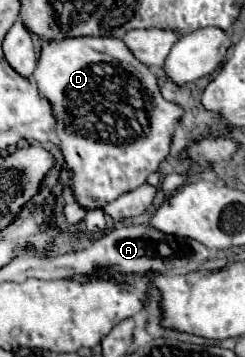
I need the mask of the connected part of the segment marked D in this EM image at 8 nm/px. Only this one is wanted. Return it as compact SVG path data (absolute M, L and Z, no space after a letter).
M73 37L73 39L63 39L63 41L51 41L51 43L47 41L47 43L41 45L41 57L37 61L37 69L35 69L33 77L37 81L41 97L45 97L51 103L51 111L55 115L55 135L59 137L59 149L63 153L65 167L71 173L73 197L75 197L75 201L81 207L85 207L85 209L95 209L95 207L103 209L107 203L115 201L123 193L133 191L139 185L143 185L147 181L147 177L153 171L157 171L159 165L167 159L169 149L171 149L171 141L173 141L173 135L175 135L175 129L177 129L177 125L179 125L179 121L181 121L185 111L183 111L181 105L163 99L155 73L147 65L139 63L139 59L135 59L135 55L131 55L131 51L127 51L127 45L121 39L115 39L115 37Z

